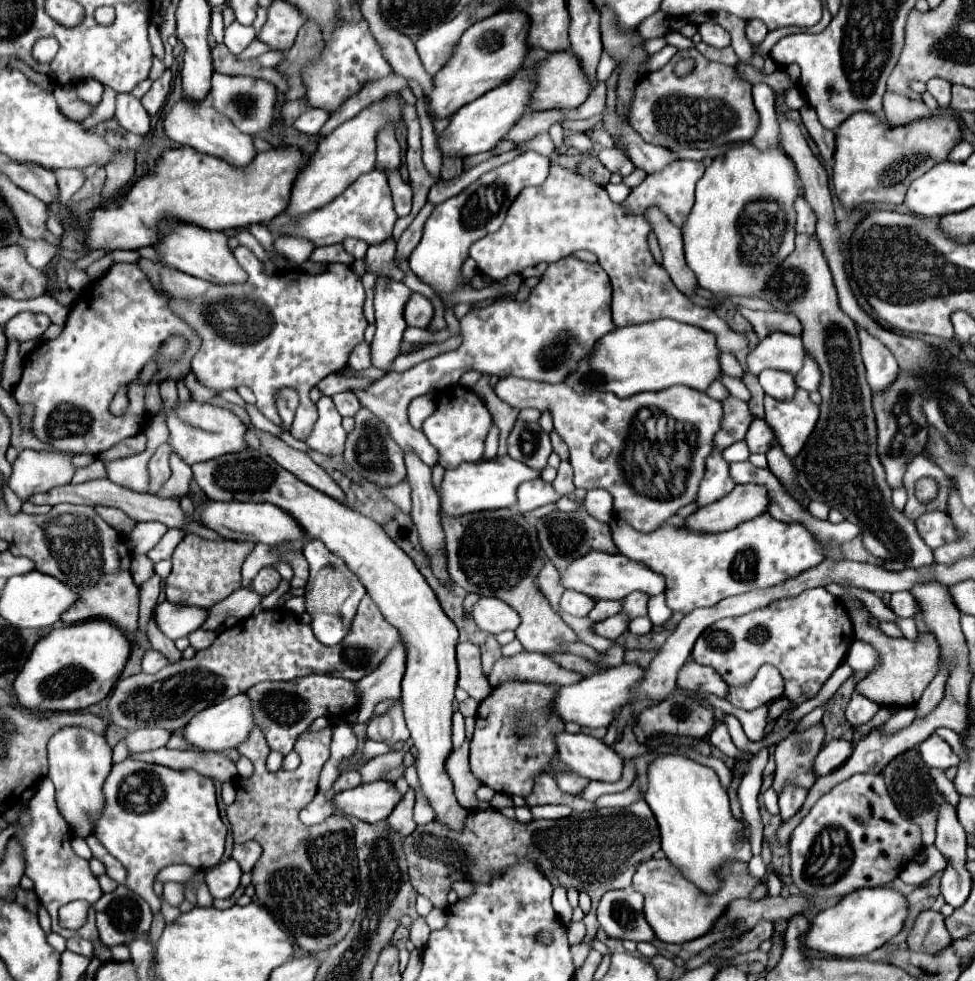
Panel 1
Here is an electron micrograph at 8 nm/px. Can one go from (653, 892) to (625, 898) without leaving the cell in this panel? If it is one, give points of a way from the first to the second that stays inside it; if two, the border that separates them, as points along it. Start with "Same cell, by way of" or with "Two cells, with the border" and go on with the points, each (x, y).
Two cells, with the border (632, 886), (635, 891), (643, 894), (644, 914), (649, 925), (651, 925), (651, 929), (655, 932), (656, 938)

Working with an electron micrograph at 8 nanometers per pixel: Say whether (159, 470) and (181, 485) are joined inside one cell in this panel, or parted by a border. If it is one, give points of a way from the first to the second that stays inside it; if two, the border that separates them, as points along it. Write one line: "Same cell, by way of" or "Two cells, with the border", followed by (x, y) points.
Two cells, with the border (157, 494), (161, 490), (161, 487), (163, 487), (163, 485), (166, 485), (166, 482), (172, 475), (172, 468), (169, 461), (171, 449)

